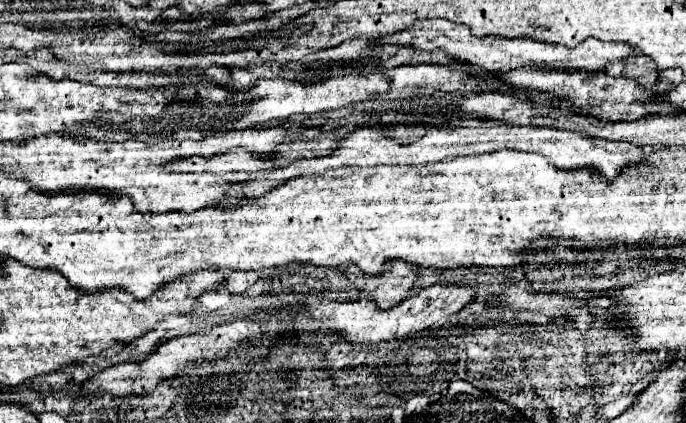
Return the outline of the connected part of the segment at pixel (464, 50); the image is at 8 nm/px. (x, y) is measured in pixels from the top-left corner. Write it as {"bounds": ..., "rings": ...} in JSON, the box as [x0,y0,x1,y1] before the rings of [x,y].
{"bounds":[377,19,633,73],"rings":[[[419,19],[415,25],[381,37],[377,43],[387,47],[387,53],[393,57],[399,47],[415,47],[425,53],[431,53],[435,49],[443,49],[451,59],[477,65],[483,71],[499,73],[509,71],[517,67],[551,67],[551,69],[585,69],[585,71],[603,71],[603,67],[609,61],[621,61],[627,59],[633,49],[627,43],[605,43],[597,41],[593,37],[585,39],[577,47],[565,47],[565,45],[553,45],[553,43],[539,43],[533,39],[505,39],[505,37],[475,37],[469,33],[467,25],[457,25],[447,19]]]}

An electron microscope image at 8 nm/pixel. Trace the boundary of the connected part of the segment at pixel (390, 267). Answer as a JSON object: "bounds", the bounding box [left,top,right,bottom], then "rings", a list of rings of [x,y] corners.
{"bounds":[347,260,416,309],"rings":[[[402,260],[388,261],[383,275],[367,276],[356,265],[347,269],[349,281],[364,289],[381,309],[391,309],[405,300],[406,292],[416,280],[416,266]]]}

